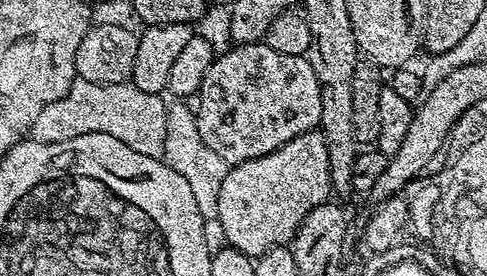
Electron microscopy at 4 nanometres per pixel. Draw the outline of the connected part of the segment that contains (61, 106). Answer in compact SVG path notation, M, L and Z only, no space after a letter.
M78 78L68 92L60 96L60 100L54 100L48 108L44 108L44 112L40 112L40 116L36 116L32 138L36 142L63 142L92 132L104 132L108 136L116 136L116 140L124 140L124 144L135 152L162 158L168 121L168 102L164 99L162 94L140 92L140 88L130 82L92 84Z

